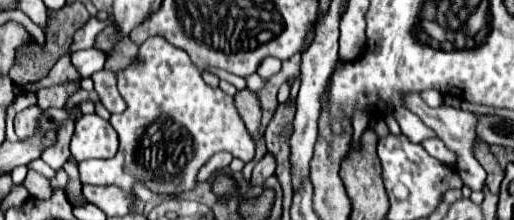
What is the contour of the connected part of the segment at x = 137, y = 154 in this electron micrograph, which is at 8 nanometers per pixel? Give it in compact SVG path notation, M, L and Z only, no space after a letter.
M161 35L149 37L139 47L137 61L117 73L117 83L127 103L121 115L109 119L119 135L119 151L113 159L81 161L81 183L117 185L133 195L133 185L139 181L159 195L183 195L197 187L199 169L215 153L227 151L243 163L255 157L255 143L233 105L233 97L205 85L189 55Z

